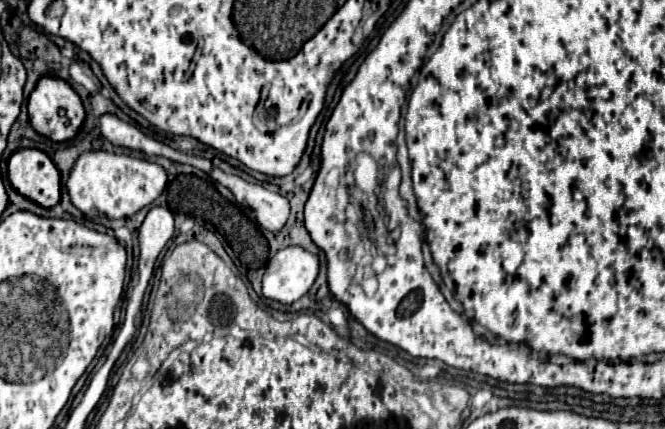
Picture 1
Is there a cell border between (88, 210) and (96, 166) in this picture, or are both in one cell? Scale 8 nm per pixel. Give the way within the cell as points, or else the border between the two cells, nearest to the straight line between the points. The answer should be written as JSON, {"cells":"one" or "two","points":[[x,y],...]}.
{"cells":"one","points":[[96,187]]}

